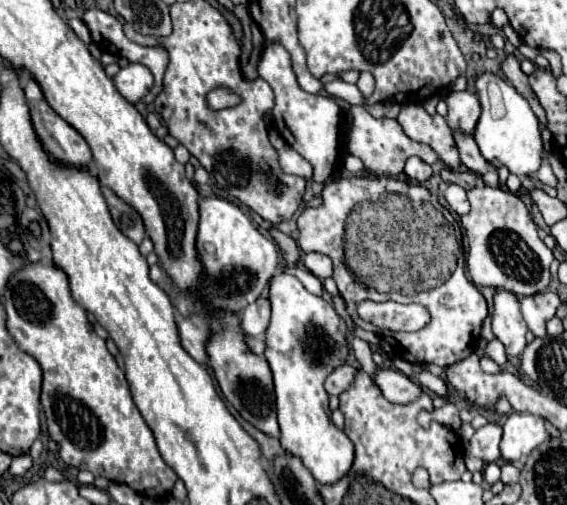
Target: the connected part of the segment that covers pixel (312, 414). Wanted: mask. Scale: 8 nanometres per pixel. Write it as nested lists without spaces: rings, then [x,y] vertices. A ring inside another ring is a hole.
[[[276,273],[270,279],[270,307],[272,307],[272,319],[266,333],[266,351],[264,359],[270,365],[272,377],[274,377],[274,395],[276,395],[276,413],[278,413],[278,425],[280,425],[280,443],[286,451],[300,457],[304,467],[314,475],[314,479],[320,485],[336,483],[354,461],[354,445],[348,439],[344,431],[340,431],[332,419],[328,409],[328,393],[324,389],[324,379],[340,365],[346,363],[350,347],[346,341],[346,335],[342,333],[340,315],[336,313],[334,305],[324,301],[322,297],[316,297],[306,291],[306,287],[290,273]]]

